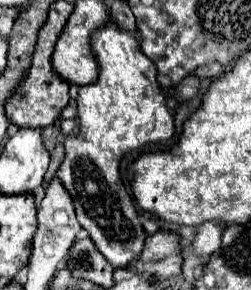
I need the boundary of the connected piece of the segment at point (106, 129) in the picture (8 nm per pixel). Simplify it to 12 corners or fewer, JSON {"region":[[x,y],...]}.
{"region":[[94,33],[96,83],[56,175],[114,269],[144,249],[124,153],[176,127],[130,33]]}

